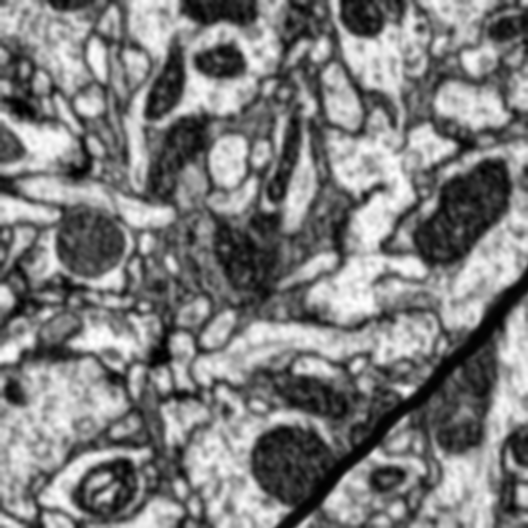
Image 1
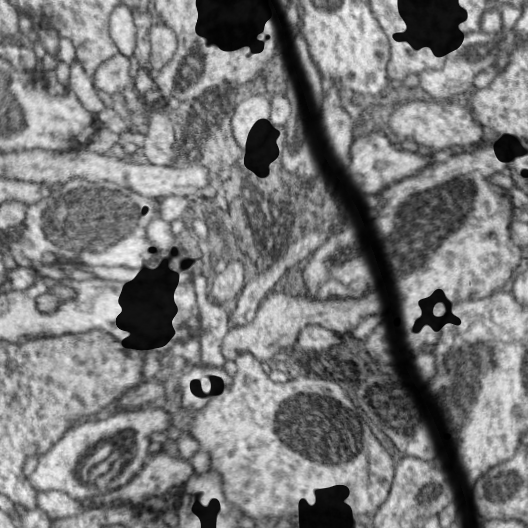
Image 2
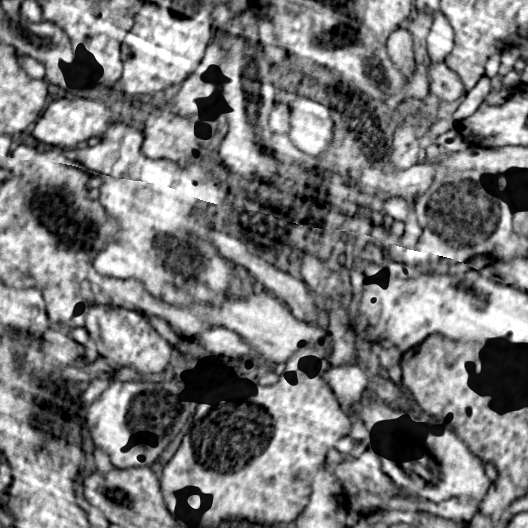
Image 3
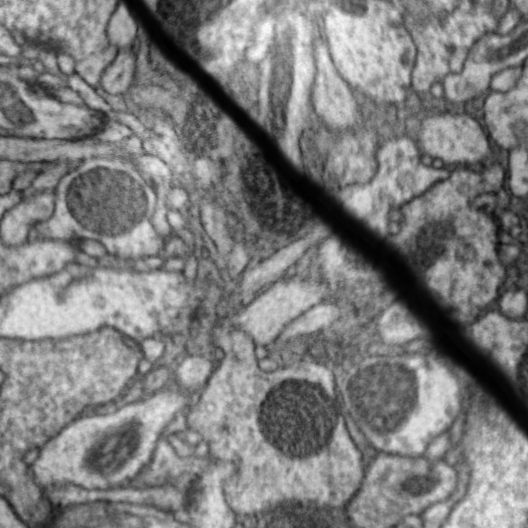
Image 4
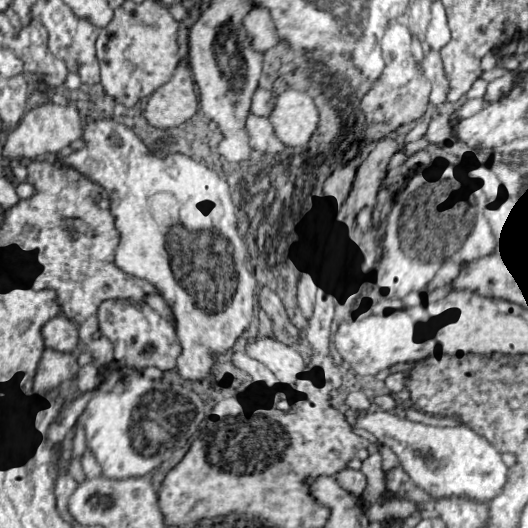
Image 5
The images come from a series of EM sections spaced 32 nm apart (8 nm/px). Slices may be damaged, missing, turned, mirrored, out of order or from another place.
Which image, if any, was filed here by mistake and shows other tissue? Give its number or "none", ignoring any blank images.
none

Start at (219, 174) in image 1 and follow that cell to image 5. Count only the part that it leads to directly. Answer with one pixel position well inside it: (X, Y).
(293, 119)

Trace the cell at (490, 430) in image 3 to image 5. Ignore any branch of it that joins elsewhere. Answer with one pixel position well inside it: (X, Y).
(492, 394)

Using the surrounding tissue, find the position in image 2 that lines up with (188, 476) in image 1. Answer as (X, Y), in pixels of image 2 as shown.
(199, 438)

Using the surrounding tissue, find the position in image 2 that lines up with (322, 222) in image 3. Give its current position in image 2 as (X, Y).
(247, 215)

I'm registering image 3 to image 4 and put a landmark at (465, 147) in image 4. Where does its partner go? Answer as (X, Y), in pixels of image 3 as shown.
(56, 130)

